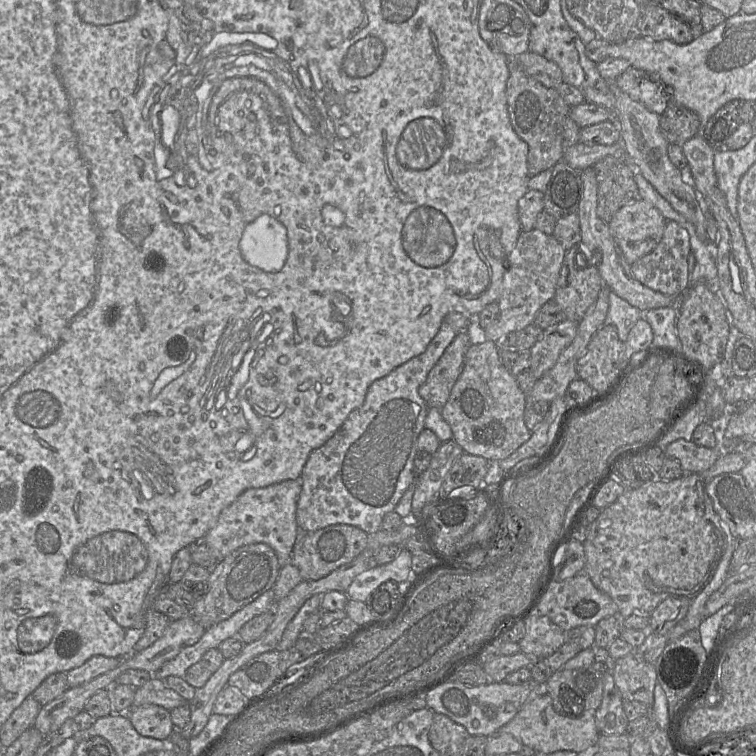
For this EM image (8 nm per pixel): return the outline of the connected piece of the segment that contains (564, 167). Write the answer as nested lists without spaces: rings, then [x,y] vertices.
[[[559,161],[552,168],[552,177],[544,193],[544,211],[556,220],[578,213],[583,196],[582,170]]]

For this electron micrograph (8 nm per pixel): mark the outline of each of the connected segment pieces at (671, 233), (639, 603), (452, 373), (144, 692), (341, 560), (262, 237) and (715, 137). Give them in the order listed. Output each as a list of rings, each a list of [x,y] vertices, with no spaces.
[[[667,221],[660,243],[647,255],[631,264],[631,273],[644,286],[670,297],[680,297],[689,289],[688,256],[691,251],[688,231],[675,221]]]
[[[685,473],[673,480],[662,480],[655,474],[651,482],[627,489],[613,504],[600,511],[582,542],[585,552],[583,573],[615,602],[621,620],[633,613],[651,614],[668,597],[697,596],[713,578],[726,541],[731,537],[715,512],[705,481],[699,474]]]
[[[460,332],[431,369],[426,381],[418,390],[428,409],[444,407],[456,380],[461,374],[464,357],[471,345],[468,332]]]
[[[153,675],[153,678],[135,690],[132,707],[145,704],[155,704],[171,711],[176,707],[187,705],[188,702],[169,688],[164,680],[155,678]]]
[[[335,524],[311,532],[300,532],[293,547],[290,563],[299,569],[304,581],[319,580],[343,564],[351,562],[367,547],[368,534],[358,527]]]
[[[257,215],[245,224],[239,251],[249,265],[264,272],[278,272],[288,257],[287,230],[272,215]]]
[[[732,100],[711,116],[703,129],[703,137],[716,150],[726,149],[726,142],[742,123],[739,116],[740,100]]]

